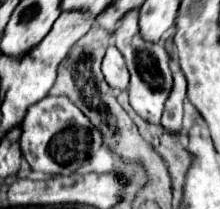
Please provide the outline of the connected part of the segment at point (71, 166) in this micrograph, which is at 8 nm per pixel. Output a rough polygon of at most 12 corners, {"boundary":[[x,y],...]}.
{"boundary":[[66,96],[28,108],[20,146],[34,172],[72,174],[102,146]]}

